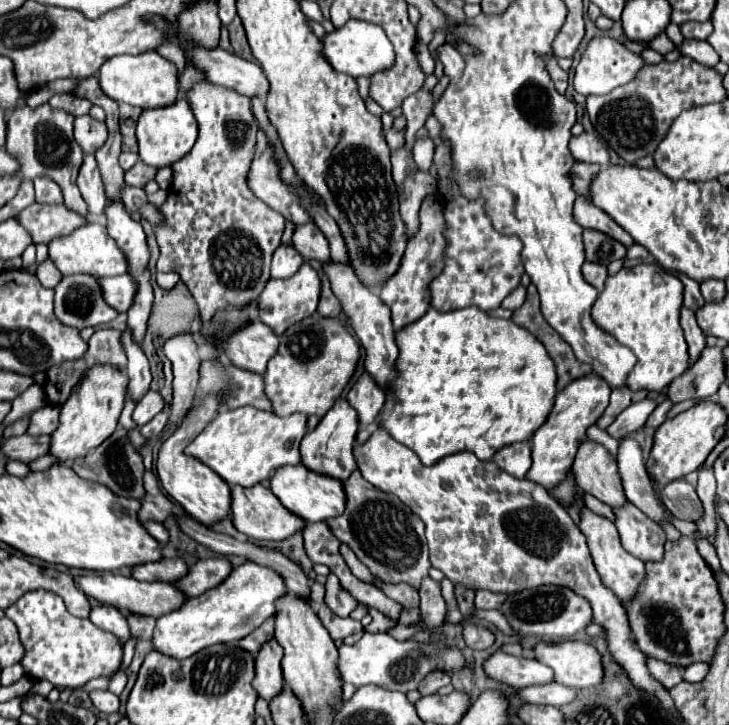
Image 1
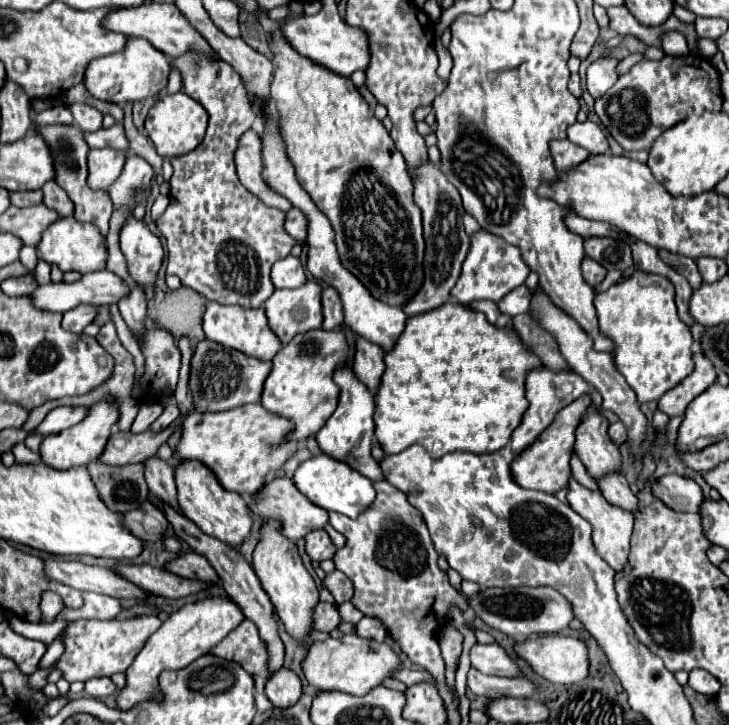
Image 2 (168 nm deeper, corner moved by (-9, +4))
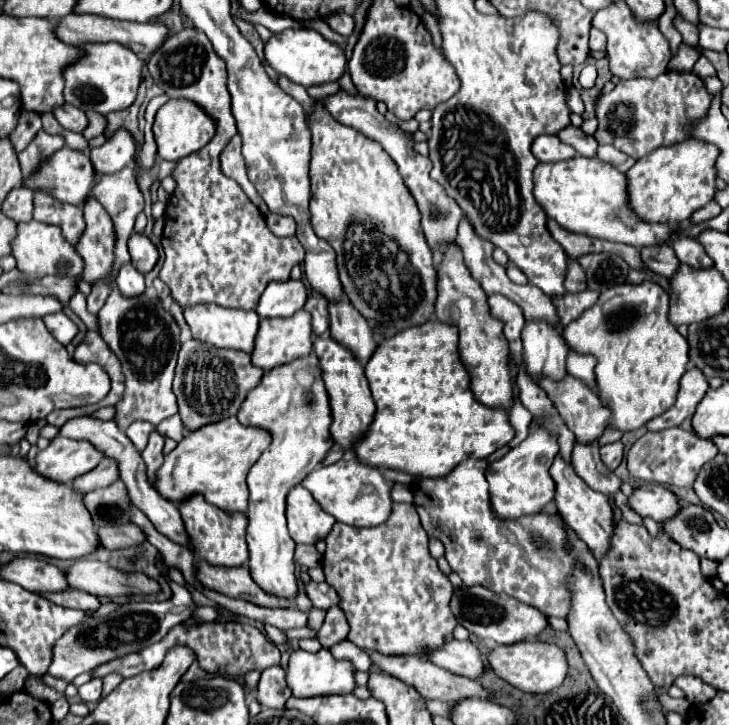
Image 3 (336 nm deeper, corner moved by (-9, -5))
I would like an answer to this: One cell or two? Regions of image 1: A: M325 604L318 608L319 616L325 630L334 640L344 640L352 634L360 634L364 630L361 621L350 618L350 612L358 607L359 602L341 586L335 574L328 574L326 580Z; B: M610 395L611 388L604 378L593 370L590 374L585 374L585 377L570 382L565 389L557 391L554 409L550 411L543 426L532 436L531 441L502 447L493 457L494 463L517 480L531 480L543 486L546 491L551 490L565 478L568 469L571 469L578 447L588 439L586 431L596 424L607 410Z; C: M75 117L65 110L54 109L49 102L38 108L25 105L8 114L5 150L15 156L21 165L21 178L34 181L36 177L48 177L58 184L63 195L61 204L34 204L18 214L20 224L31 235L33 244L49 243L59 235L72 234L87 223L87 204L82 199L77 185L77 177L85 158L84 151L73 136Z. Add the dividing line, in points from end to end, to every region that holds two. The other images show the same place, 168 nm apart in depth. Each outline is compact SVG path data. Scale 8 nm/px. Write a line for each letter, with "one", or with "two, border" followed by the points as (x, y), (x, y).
A: two, border (324, 605), (340, 616), (349, 615)
B: two, border (531, 441), (531, 465), (525, 476), (526, 478)
C: two, border (62, 203), (74, 211), (85, 217)

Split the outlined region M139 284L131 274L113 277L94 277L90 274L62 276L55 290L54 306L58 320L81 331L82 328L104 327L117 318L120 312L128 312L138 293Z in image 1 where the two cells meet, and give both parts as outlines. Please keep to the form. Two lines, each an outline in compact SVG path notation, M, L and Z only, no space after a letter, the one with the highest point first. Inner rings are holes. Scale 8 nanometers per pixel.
M131 274L113 277L98 277L106 303L120 312L128 312L138 293L139 284Z
M90 274L62 276L53 289L58 320L78 331L89 326L104 327L119 315L118 310L106 303L98 277Z

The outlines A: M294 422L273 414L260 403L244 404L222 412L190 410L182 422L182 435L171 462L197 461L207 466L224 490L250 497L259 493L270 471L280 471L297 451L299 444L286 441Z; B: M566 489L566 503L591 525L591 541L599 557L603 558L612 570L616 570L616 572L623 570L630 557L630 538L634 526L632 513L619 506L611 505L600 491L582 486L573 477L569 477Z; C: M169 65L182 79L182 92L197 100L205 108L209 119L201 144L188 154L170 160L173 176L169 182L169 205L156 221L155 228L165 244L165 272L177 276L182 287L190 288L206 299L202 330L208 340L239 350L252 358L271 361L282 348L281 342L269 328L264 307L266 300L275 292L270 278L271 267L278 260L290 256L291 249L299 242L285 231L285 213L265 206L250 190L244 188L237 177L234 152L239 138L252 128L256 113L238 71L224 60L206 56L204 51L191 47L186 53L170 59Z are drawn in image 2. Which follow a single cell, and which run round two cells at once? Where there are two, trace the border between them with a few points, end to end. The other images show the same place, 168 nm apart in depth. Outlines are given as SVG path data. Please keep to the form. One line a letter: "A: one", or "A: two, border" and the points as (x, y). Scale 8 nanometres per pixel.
A: one
B: one
C: two, border (206, 301), (213, 300), (224, 304), (238, 304), (244, 307), (263, 305)

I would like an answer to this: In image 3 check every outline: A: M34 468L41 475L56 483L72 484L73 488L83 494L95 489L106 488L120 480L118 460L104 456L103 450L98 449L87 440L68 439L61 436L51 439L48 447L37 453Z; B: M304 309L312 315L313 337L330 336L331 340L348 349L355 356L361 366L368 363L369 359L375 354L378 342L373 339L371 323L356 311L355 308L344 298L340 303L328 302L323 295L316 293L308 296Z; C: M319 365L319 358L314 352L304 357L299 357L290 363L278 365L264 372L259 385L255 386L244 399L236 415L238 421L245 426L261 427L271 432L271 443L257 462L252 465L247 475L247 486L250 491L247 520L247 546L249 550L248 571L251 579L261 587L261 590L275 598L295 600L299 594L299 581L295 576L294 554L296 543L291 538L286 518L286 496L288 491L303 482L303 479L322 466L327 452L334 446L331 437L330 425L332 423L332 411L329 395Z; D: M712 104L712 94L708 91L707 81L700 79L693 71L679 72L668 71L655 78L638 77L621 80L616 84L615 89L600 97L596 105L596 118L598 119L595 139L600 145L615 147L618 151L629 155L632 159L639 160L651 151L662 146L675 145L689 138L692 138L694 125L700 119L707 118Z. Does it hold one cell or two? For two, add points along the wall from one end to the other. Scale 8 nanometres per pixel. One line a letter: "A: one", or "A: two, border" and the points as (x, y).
A: two, border (103, 455), (93, 469), (76, 477), (72, 483)
B: two, border (328, 302), (329, 318), (329, 334)
C: one
D: one

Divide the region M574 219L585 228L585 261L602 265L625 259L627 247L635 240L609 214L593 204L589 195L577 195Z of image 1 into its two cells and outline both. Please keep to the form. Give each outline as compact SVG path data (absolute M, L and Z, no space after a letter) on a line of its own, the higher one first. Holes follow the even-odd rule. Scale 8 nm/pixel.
M577 195L573 206L574 219L585 229L605 232L611 238L619 240L622 245L629 247L635 240L619 226L609 214L593 204L589 195Z
M585 229L583 232L585 244L585 261L602 265L625 259L627 247L622 242L615 240L605 232L594 229Z

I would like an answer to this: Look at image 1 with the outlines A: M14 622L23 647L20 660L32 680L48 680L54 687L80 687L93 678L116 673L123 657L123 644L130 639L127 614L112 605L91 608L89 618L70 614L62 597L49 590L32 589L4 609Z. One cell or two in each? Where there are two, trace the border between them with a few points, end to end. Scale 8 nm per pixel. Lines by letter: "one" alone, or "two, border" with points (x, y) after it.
A: two, border (88, 619), (105, 631), (109, 631), (122, 645)

